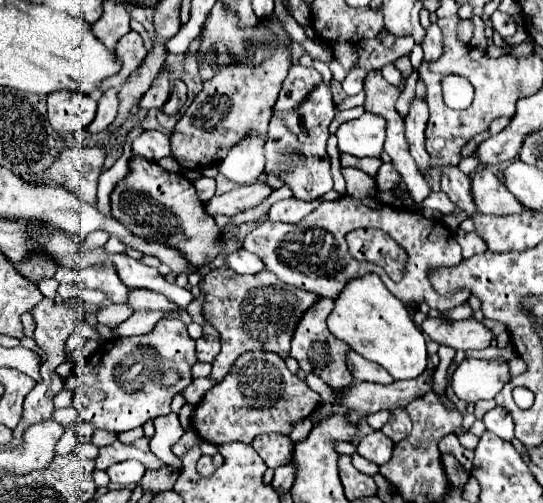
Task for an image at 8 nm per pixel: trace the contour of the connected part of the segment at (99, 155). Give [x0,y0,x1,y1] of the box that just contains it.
[25,146,107,204]

